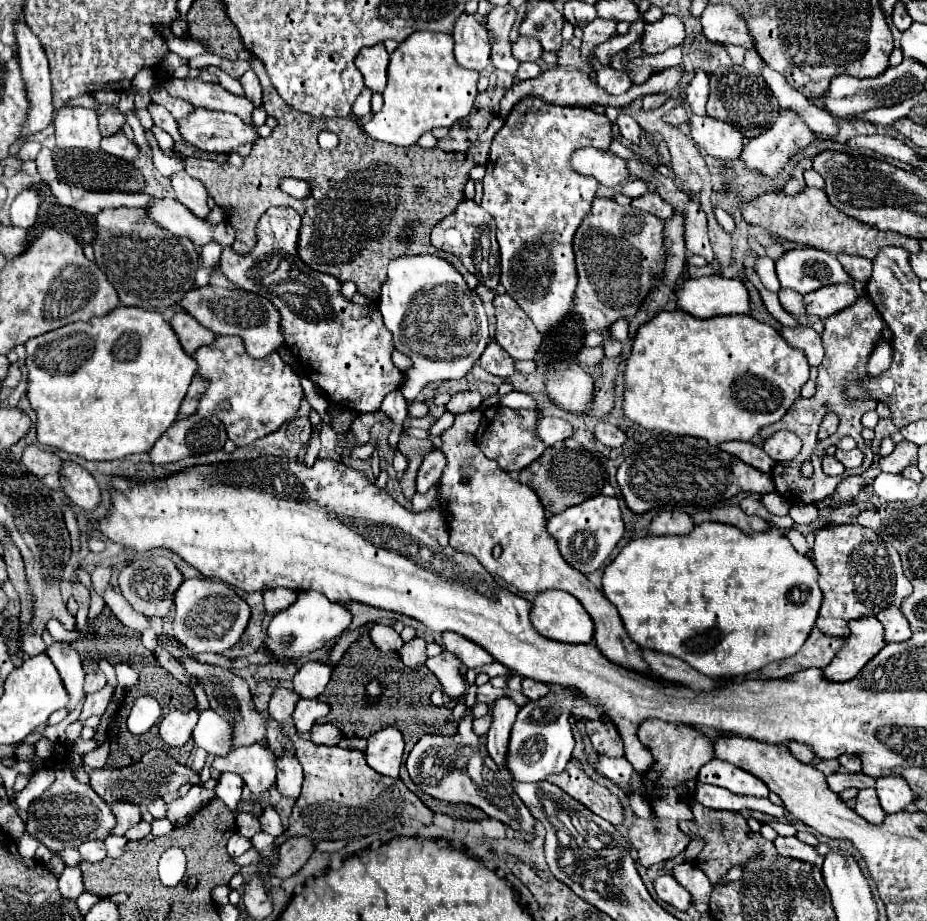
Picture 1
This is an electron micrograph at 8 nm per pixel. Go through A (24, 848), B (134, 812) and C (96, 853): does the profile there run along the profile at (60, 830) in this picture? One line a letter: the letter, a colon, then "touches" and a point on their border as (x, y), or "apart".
A: touches (33, 836)
B: touches (114, 817)
C: touches (89, 840)

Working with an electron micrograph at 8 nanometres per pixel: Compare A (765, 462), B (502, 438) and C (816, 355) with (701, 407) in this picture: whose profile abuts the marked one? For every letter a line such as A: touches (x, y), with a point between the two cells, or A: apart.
A: touches (734, 440)
B: apart
C: touches (795, 347)

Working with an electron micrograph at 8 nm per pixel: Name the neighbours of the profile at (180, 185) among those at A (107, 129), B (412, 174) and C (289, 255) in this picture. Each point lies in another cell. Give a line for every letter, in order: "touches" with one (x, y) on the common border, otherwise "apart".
A: apart
B: touches (197, 180)
C: apart

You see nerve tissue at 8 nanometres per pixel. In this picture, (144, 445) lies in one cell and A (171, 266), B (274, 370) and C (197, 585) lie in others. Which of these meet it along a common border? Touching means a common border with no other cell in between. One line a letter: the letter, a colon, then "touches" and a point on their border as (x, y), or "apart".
A: touches (137, 307)
B: touches (196, 362)
C: apart

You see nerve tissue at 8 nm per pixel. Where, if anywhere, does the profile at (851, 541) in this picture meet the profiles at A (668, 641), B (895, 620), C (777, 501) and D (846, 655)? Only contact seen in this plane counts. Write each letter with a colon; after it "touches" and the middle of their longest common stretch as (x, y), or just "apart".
A: touches (818, 586)
B: touches (886, 607)
C: apart
D: touches (855, 619)

